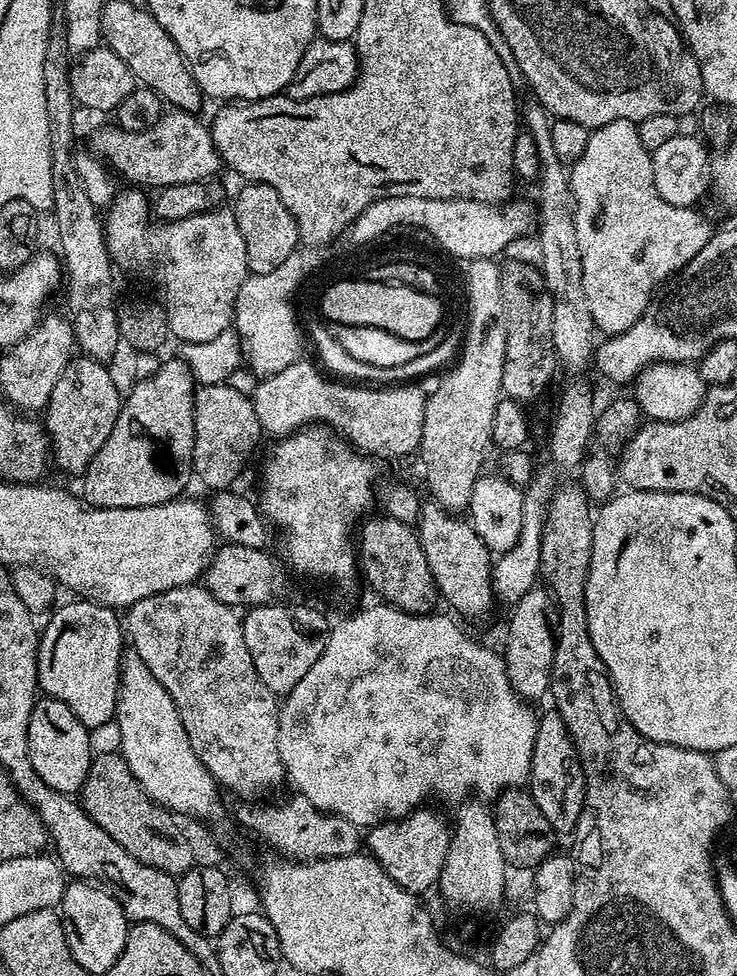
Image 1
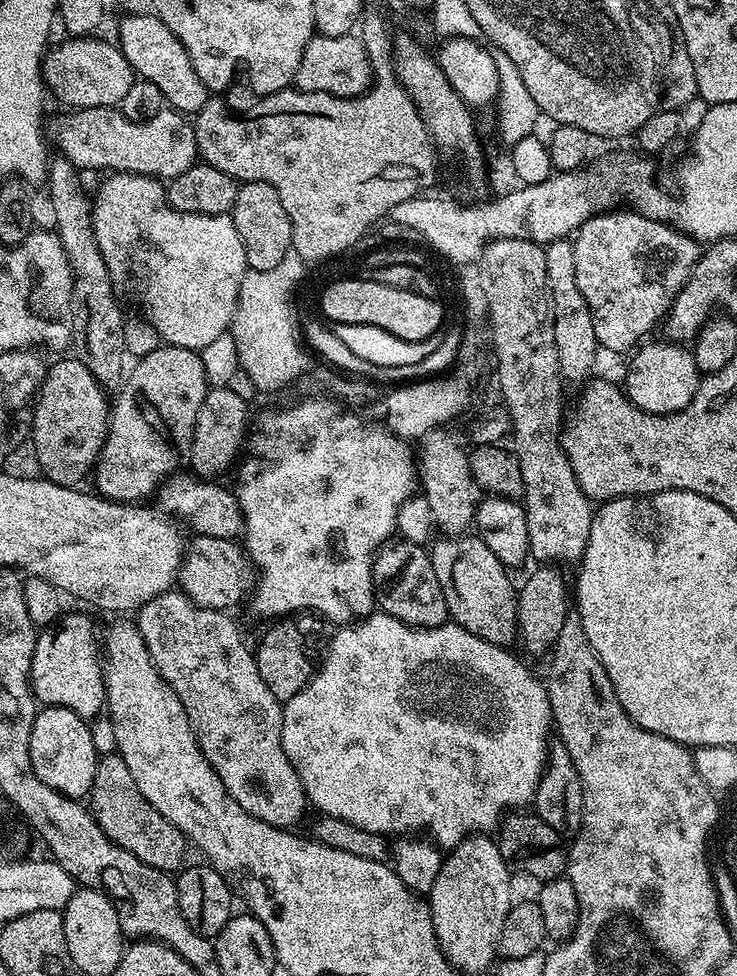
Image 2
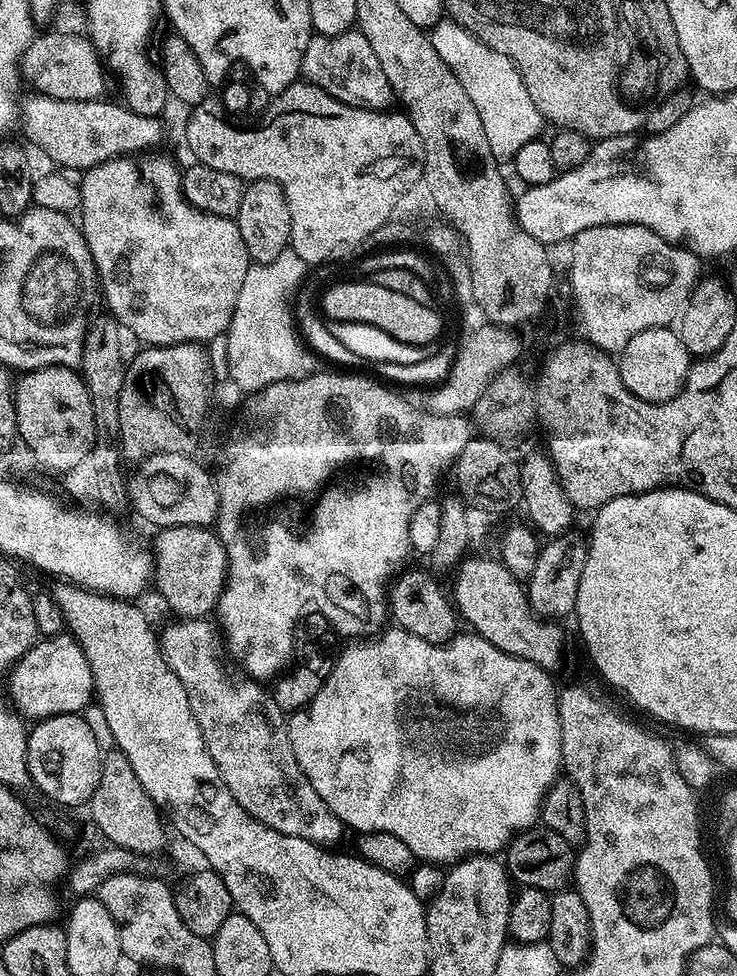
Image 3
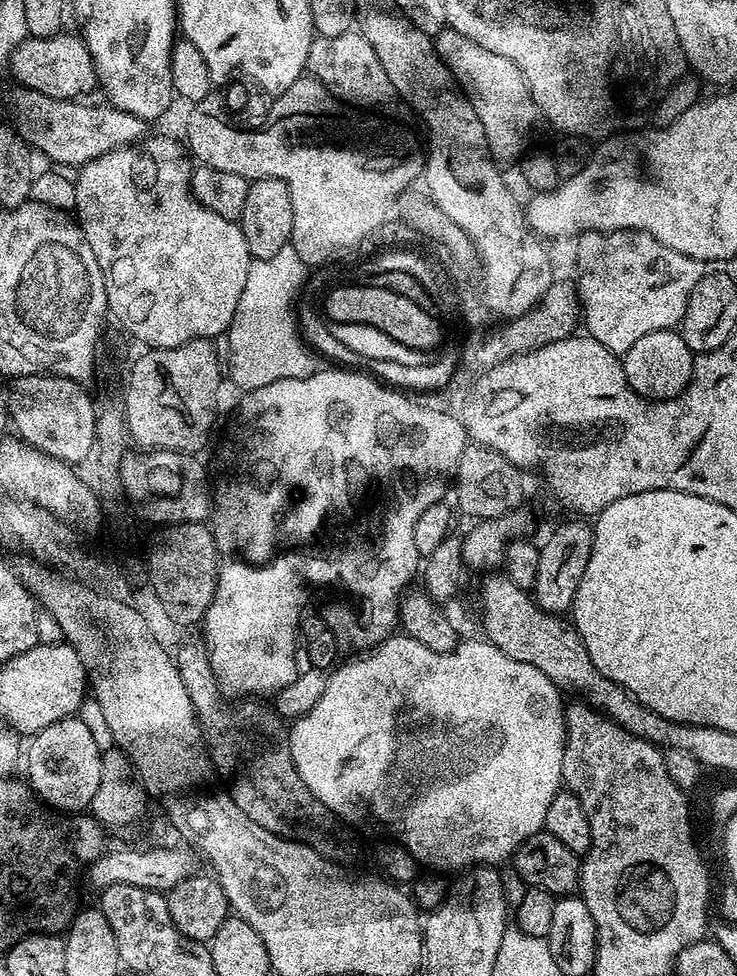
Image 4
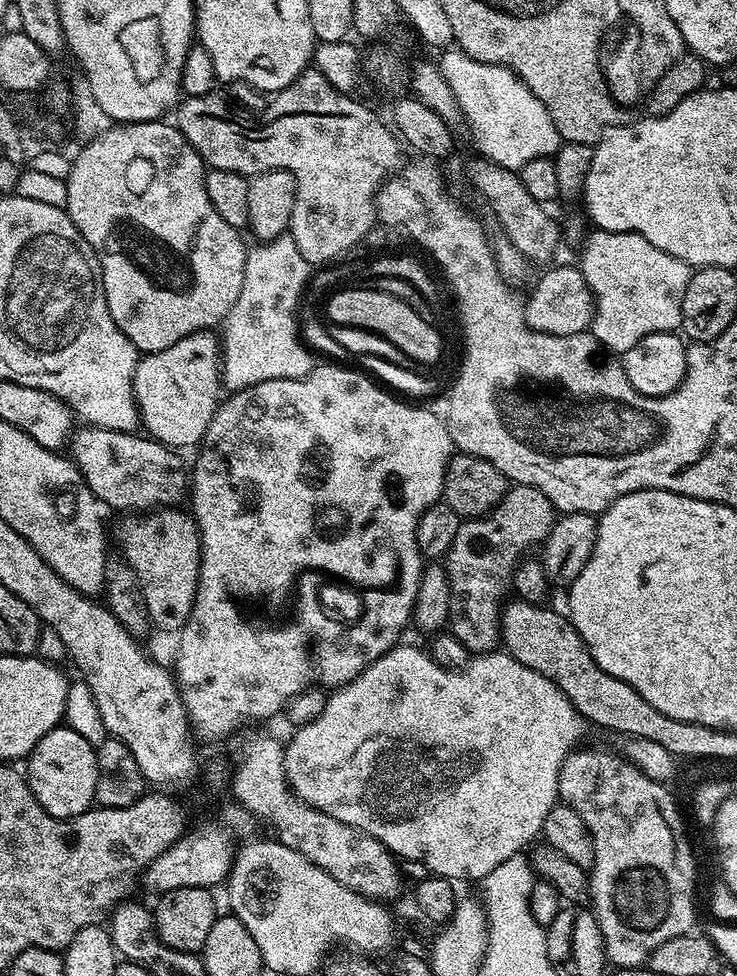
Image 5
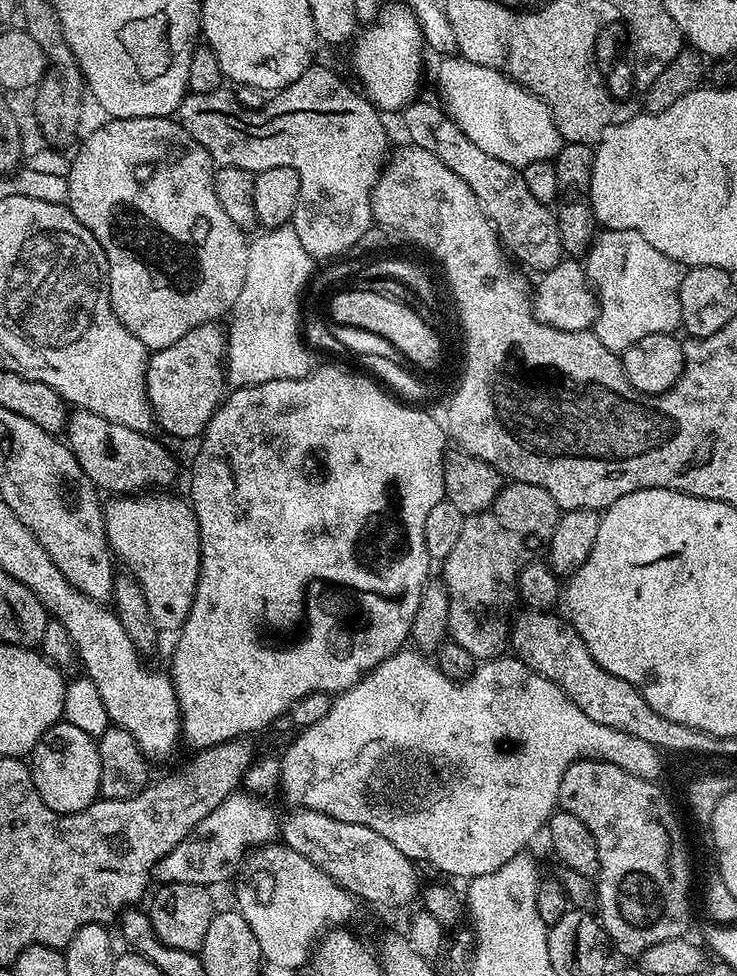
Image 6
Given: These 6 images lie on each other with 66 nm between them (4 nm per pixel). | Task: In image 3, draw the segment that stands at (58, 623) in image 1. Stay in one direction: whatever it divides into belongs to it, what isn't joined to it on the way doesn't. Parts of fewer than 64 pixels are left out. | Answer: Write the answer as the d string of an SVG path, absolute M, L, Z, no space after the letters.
M71 634L37 639L26 655L17 660L15 668L10 673L11 680L11 703L25 717L43 718L80 714L94 700L94 678L90 662L86 662L82 646Z

